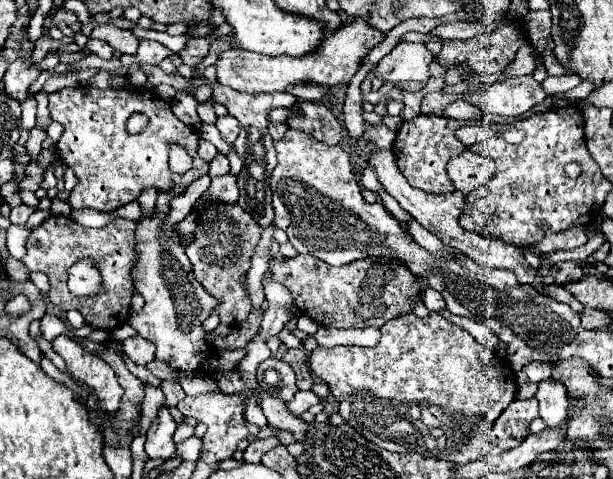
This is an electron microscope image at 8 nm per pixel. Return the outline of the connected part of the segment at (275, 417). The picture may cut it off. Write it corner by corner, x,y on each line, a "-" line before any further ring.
261,391
261,409
263,409
269,425
275,425
279,429
293,433
293,437
299,443
303,443
303,439
307,437
309,425
299,415
289,413
289,409
283,401
277,401
277,397
269,397
269,393

